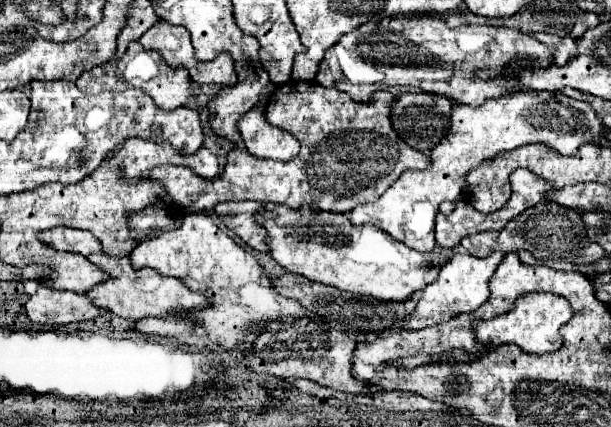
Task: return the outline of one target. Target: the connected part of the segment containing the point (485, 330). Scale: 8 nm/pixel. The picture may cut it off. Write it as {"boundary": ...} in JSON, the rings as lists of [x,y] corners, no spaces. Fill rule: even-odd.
{"boundary":[[[528,294],[518,298],[514,310],[500,314],[492,320],[474,322],[474,332],[478,334],[478,342],[484,346],[500,346],[512,342],[530,354],[548,354],[556,352],[562,346],[560,326],[572,318],[572,308],[566,298],[556,294]]]}

